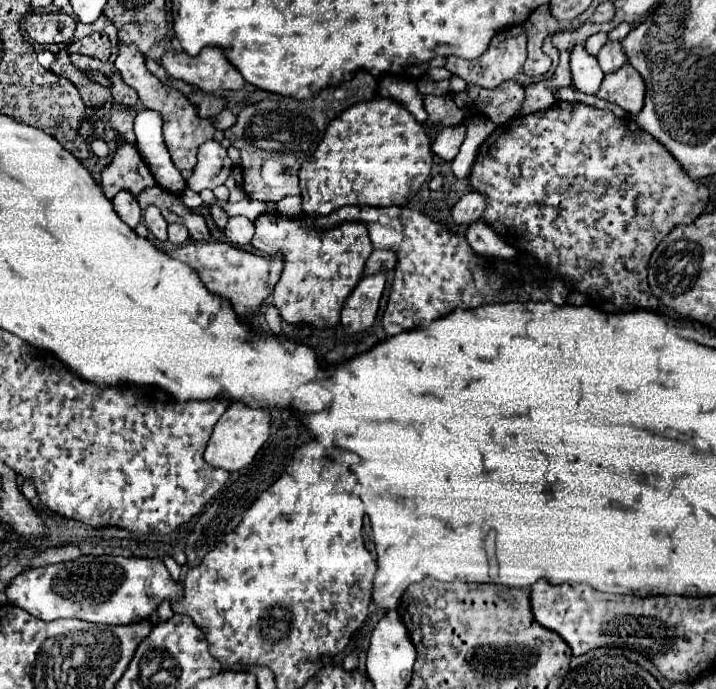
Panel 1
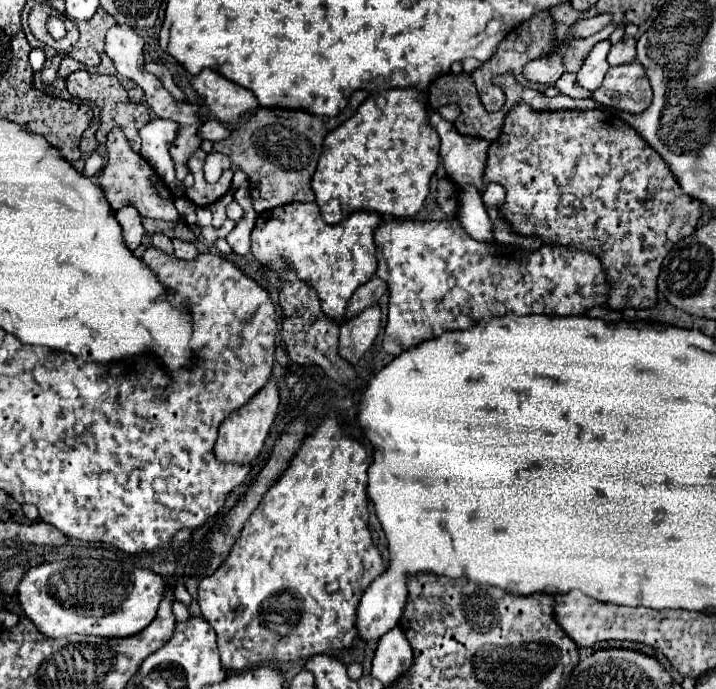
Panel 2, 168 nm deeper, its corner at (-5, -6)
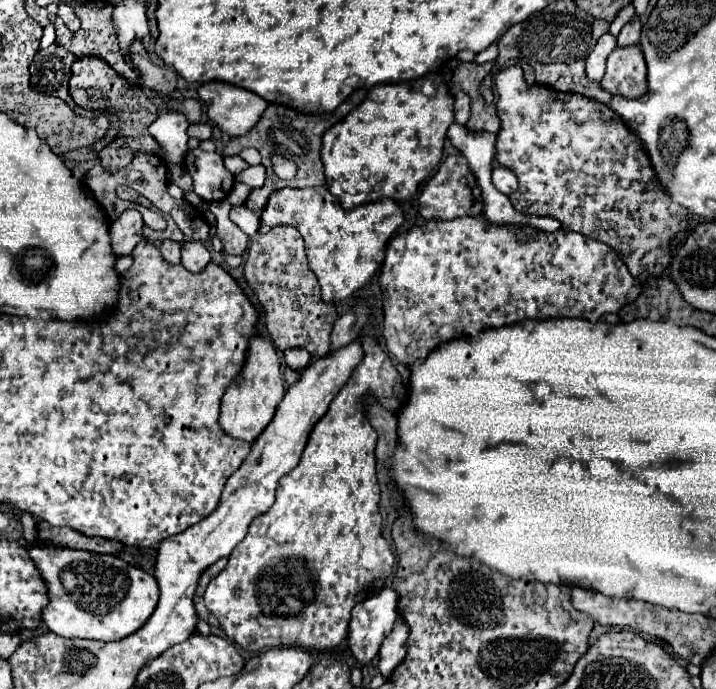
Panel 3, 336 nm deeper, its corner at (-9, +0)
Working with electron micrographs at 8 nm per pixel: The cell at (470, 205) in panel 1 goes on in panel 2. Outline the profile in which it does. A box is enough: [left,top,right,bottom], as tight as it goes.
[482,184,506,208]

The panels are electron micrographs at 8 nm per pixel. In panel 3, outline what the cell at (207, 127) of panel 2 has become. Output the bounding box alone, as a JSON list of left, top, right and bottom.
[188,124,212,140]

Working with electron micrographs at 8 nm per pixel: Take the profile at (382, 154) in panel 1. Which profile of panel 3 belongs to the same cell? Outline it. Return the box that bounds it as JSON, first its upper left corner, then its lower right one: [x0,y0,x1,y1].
[322,78,454,210]

